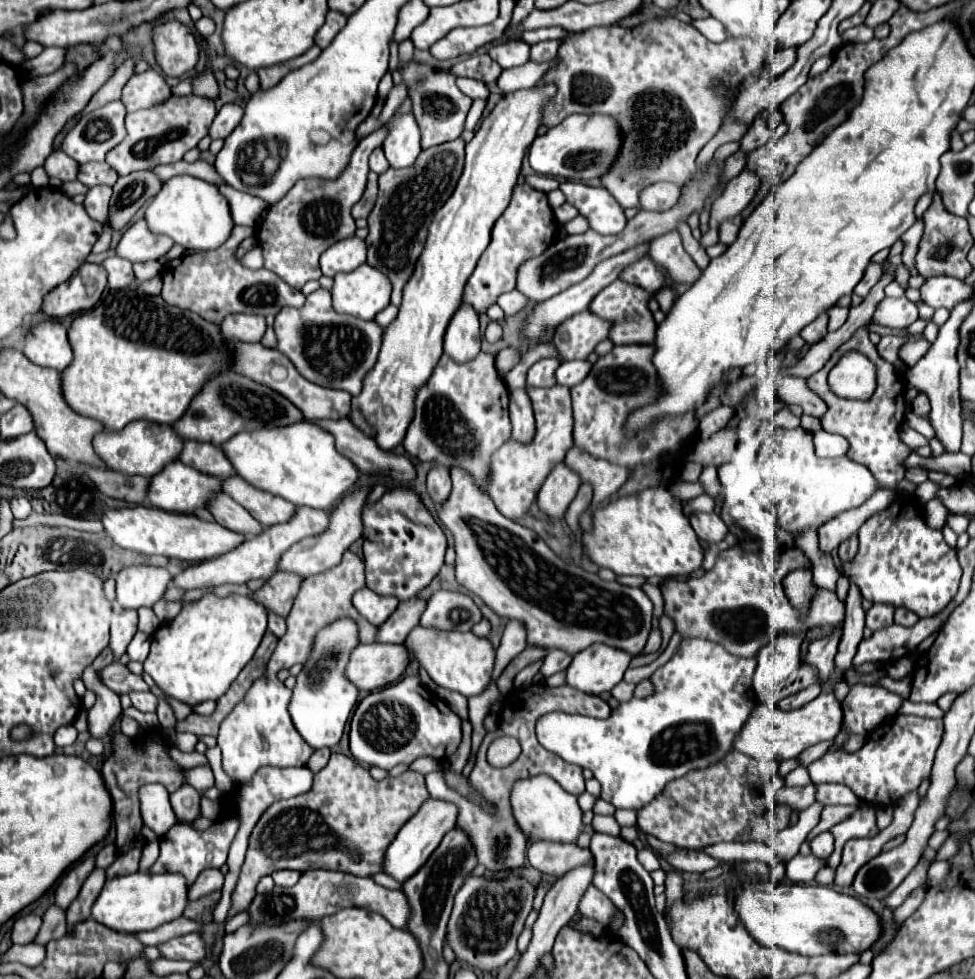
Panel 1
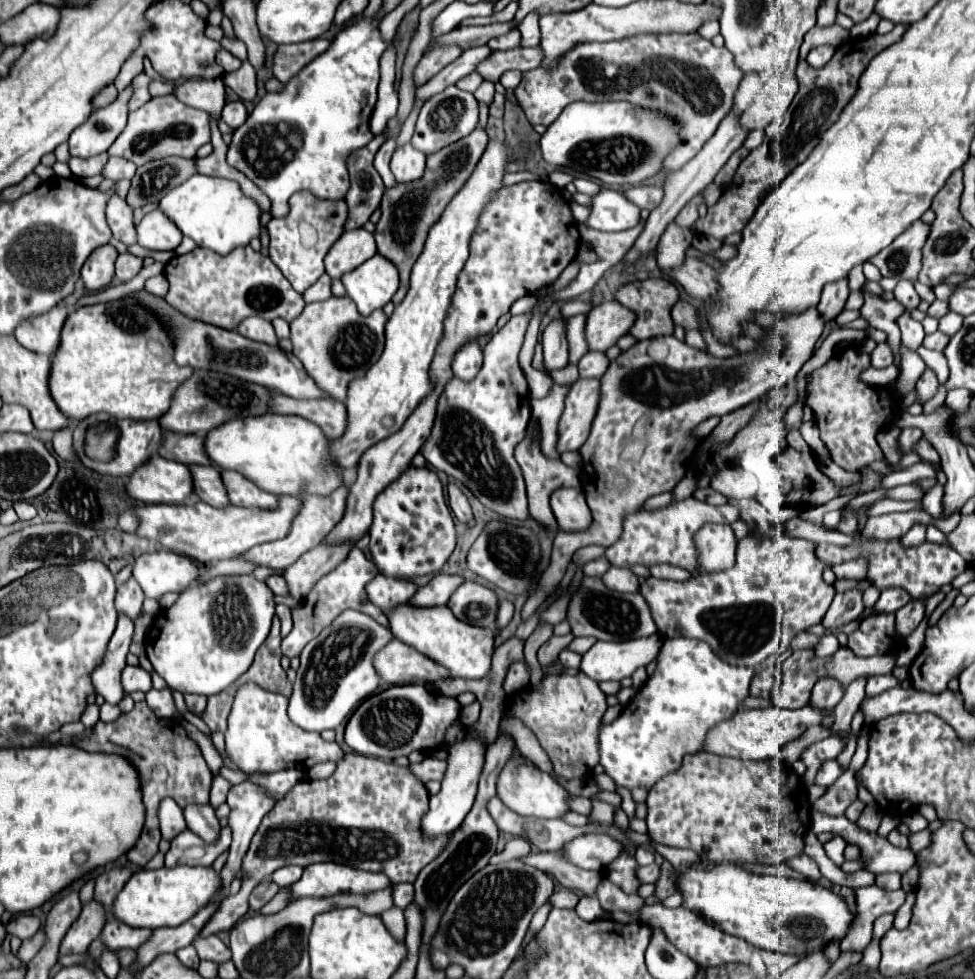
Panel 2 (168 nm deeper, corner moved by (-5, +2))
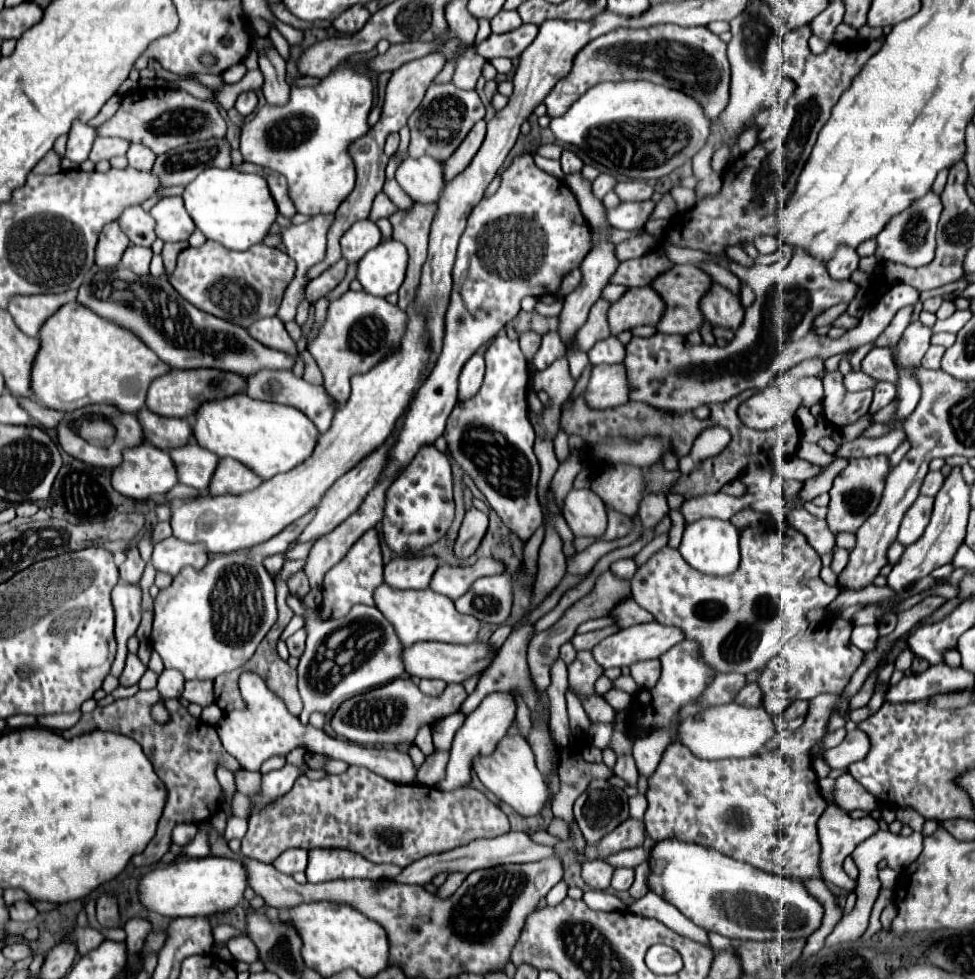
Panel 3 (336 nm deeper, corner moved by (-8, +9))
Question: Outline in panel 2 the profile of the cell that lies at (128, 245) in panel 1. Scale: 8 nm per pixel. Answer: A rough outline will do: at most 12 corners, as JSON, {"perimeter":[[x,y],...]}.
{"perimeter":[[160,211],[138,223],[138,243],[174,251],[182,231]]}

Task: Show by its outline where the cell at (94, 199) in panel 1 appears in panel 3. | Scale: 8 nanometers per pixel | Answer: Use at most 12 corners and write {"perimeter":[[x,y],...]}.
{"perimeter":[[129,206],[119,226],[137,246],[155,242],[155,222],[141,206]]}

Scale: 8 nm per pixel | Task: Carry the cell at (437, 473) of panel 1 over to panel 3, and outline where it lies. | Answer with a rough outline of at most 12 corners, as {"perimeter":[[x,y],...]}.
{"perimeter":[[469,508],[455,542],[455,554],[469,558],[485,532],[487,516]]}

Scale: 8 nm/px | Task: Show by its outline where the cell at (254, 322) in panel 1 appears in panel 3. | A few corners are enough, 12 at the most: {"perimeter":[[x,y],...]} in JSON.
{"perimeter":[[261,318],[247,332],[275,350],[298,356],[283,322]]}

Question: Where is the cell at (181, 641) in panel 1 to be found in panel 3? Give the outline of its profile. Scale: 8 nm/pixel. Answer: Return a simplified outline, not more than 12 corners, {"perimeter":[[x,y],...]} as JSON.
{"perimeter":[[221,554],[155,598],[185,680],[243,666],[277,620],[263,562]]}

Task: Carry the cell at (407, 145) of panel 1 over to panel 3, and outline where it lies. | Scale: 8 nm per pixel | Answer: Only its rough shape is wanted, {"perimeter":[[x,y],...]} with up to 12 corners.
{"perimeter":[[407,156],[395,180],[415,202],[437,202],[441,164]]}

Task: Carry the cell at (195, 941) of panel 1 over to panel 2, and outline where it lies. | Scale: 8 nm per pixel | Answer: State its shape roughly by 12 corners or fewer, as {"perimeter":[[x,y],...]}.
{"perimeter":[[216,935],[194,939],[200,959],[230,961],[230,947]]}

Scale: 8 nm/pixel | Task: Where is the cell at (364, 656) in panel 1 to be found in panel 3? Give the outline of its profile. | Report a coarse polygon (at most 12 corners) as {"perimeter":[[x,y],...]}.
{"perimeter":[[417,642],[401,650],[409,676],[461,684],[491,664],[487,642]]}

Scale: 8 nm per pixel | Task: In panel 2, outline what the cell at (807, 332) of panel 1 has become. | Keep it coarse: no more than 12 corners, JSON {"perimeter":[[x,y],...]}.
{"perimeter":[[848,279],[824,285],[818,311],[826,321],[842,313]]}

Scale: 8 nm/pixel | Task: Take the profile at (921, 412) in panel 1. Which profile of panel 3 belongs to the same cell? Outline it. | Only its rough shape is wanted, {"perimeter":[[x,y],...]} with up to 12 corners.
{"perimeter":[[931,346],[925,352],[921,366],[927,370],[941,368],[941,346]]}

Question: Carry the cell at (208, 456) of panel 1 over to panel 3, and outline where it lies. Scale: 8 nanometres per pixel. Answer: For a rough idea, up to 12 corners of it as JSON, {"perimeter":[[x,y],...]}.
{"perimeter":[[147,408],[137,416],[149,444],[185,446],[193,436],[183,418],[161,418]]}

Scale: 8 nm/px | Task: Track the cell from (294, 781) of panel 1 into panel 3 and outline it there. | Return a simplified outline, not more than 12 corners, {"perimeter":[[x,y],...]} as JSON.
{"perimeter":[[215,704],[203,710],[205,724],[217,726],[223,712]]}

